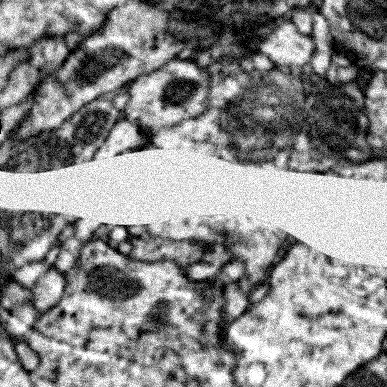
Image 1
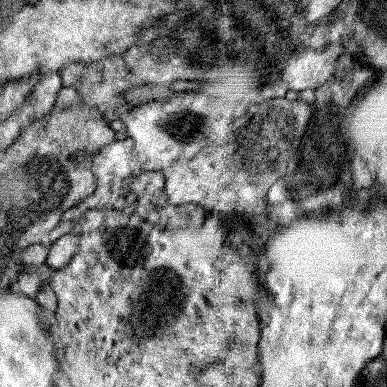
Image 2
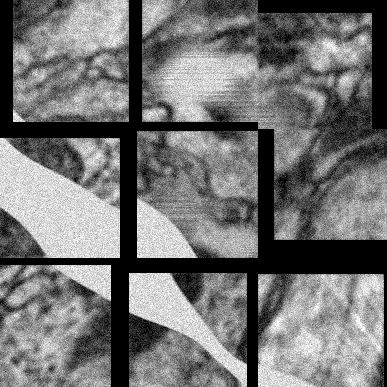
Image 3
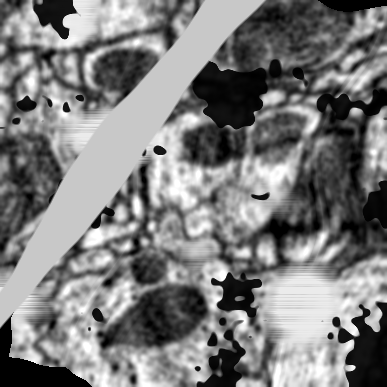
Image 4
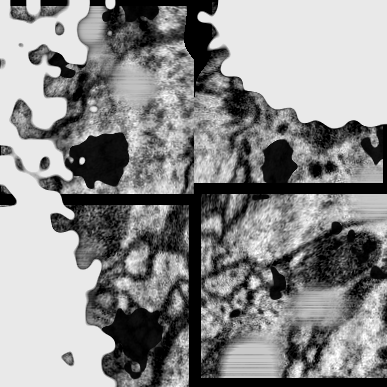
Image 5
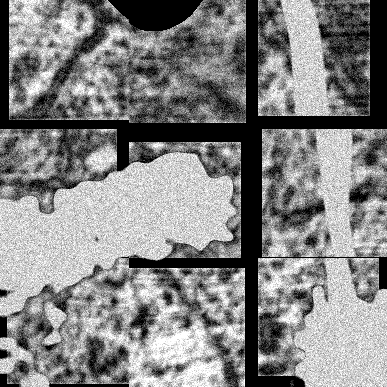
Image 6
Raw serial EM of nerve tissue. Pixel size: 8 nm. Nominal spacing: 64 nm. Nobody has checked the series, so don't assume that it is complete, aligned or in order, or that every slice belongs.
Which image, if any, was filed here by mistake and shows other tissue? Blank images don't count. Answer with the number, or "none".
6

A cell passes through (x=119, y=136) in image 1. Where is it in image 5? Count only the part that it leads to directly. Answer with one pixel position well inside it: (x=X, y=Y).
(x=334, y=264)

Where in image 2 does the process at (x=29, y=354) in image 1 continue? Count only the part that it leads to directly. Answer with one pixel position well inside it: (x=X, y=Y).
(x=47, y=299)

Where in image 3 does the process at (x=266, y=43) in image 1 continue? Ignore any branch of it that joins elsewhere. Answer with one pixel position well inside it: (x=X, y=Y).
(x=326, y=56)

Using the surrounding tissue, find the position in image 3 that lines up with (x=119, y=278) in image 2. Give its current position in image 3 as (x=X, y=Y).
(x=83, y=306)

